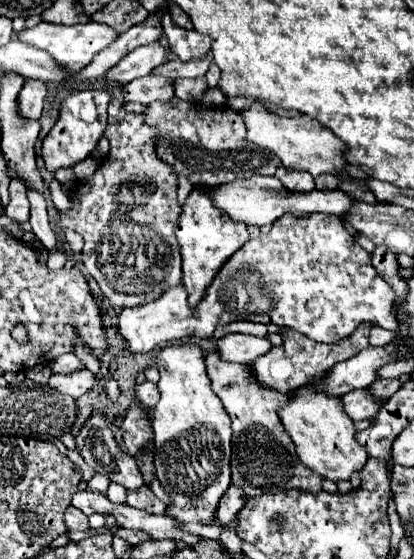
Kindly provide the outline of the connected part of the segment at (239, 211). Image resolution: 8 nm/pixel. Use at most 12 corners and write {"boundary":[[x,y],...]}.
{"boundary":[[254,174],[206,188],[214,206],[246,226],[320,212],[342,218],[342,190],[288,192]]}

